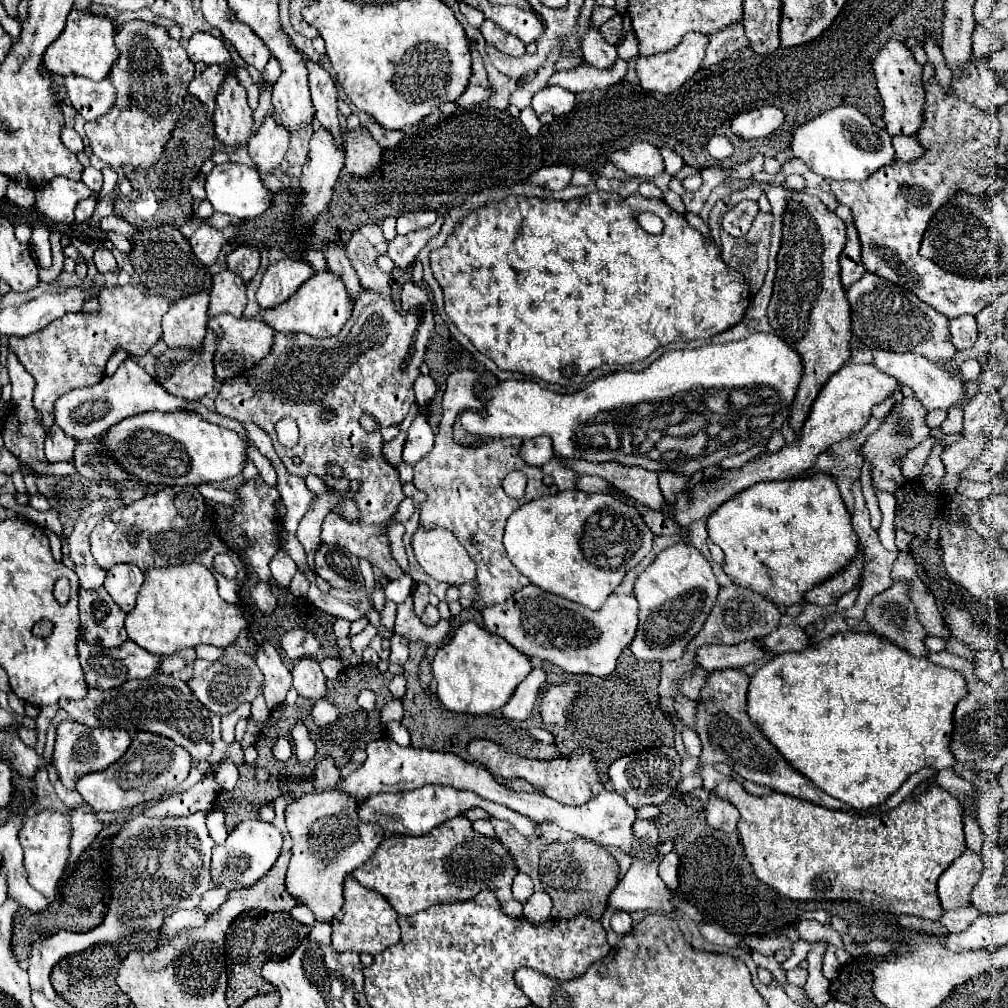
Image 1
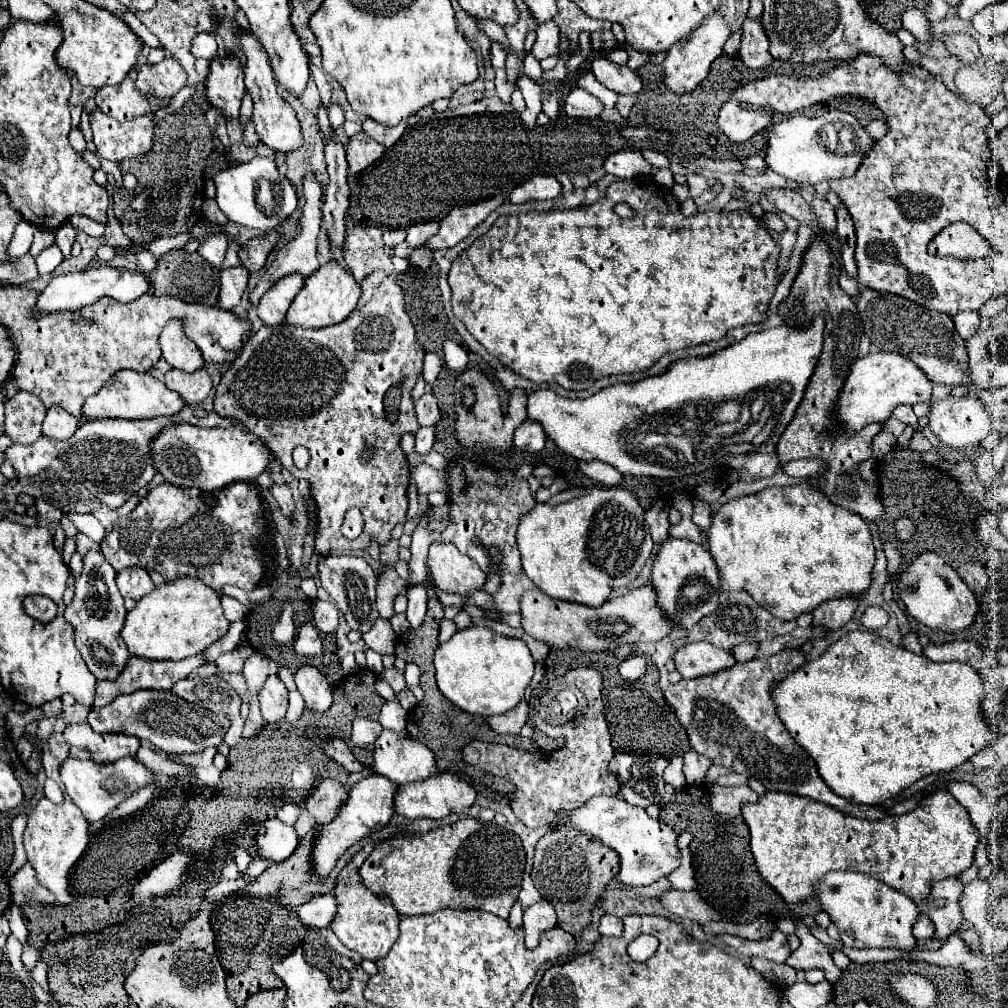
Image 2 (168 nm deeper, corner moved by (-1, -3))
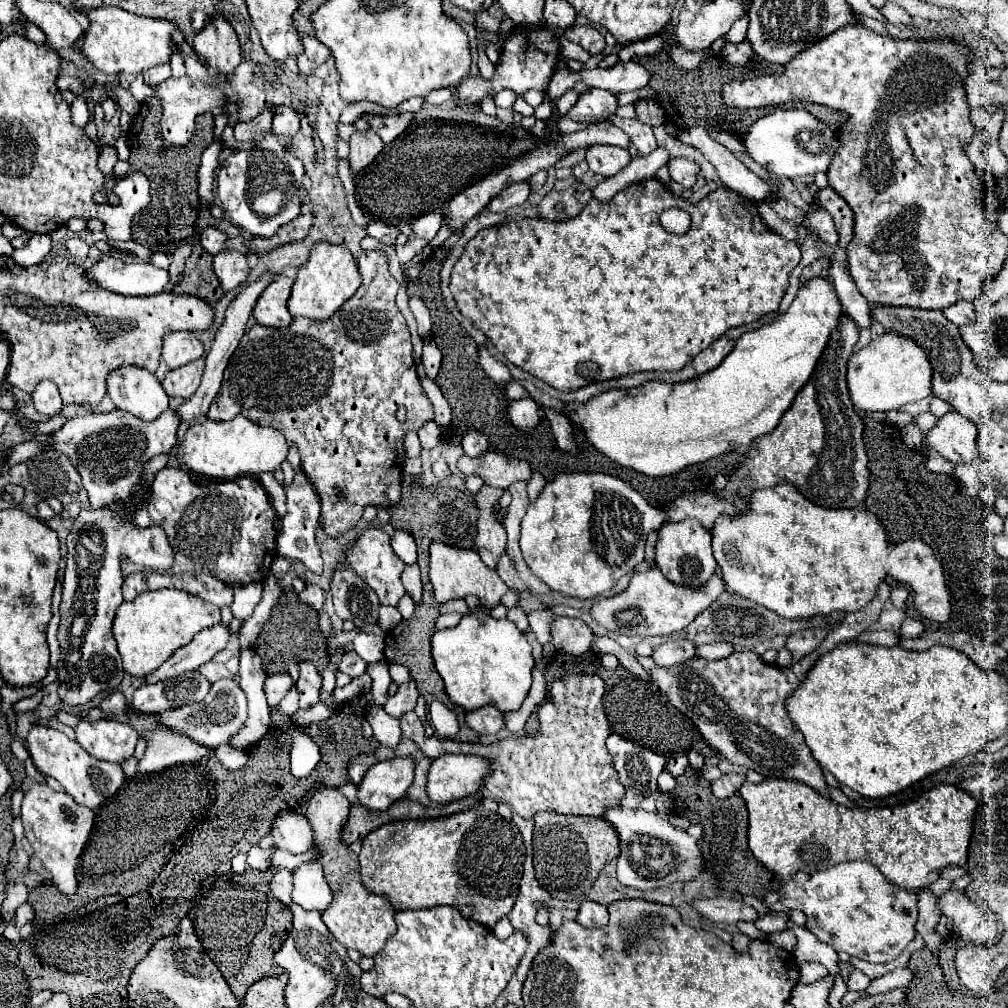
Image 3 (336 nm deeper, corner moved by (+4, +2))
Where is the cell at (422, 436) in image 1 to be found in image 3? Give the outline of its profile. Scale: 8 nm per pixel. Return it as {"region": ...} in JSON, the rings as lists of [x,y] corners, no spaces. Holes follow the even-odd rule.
{"region":[[[428,420],[428,422],[424,422],[424,426],[418,430],[418,438],[420,438],[422,448],[434,448],[434,446],[438,446],[440,440],[442,440],[442,430],[436,426],[434,420]]]}

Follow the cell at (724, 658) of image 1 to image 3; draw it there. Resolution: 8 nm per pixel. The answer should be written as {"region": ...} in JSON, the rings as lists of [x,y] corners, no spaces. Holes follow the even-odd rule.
{"region":[[[676,638],[676,640],[670,640],[666,644],[660,644],[654,648],[654,662],[658,666],[676,666],[680,662],[686,662],[690,658],[696,656],[696,646],[694,642],[690,642],[688,638]]]}

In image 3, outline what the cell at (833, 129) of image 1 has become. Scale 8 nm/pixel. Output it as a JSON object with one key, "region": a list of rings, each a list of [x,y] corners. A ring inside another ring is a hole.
{"region":[[[776,110],[756,120],[742,142],[754,162],[776,176],[790,180],[796,176],[814,176],[818,172],[826,172],[840,146],[836,130],[806,110]]]}

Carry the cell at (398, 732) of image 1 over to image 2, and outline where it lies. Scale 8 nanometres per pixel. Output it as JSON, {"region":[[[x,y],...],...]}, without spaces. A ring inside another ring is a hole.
{"region":[[[385,701],[383,709],[381,709],[379,723],[385,729],[397,727],[397,731],[401,731],[401,729],[405,729],[405,717],[407,717],[407,711],[401,707],[399,701]]]}

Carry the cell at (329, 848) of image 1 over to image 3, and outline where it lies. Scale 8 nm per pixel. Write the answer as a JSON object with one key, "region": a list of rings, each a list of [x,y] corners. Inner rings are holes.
{"region":[[[394,758],[374,764],[358,784],[358,806],[374,812],[388,810],[406,794],[406,788],[412,784],[412,776],[412,758]]]}

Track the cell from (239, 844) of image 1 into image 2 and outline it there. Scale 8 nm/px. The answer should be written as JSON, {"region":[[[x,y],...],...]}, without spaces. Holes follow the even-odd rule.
{"region":[[[277,817],[267,819],[263,829],[257,835],[257,851],[259,857],[267,857],[273,863],[281,863],[293,855],[301,837],[297,835],[295,827],[281,823]]]}

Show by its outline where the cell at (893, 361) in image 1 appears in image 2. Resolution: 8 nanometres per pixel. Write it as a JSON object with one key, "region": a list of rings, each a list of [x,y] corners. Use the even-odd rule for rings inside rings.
{"region":[[[945,397],[931,405],[929,429],[935,437],[953,449],[979,445],[991,431],[991,419],[977,399]]]}

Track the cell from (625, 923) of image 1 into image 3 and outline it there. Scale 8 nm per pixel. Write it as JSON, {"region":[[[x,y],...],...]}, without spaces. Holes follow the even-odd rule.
{"region":[[[584,900],[578,910],[576,922],[586,928],[602,928],[608,924],[608,910],[592,900]]]}

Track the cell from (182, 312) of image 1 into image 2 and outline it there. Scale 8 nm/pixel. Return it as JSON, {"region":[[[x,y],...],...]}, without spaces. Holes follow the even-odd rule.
{"region":[[[169,321],[159,337],[163,359],[185,373],[193,373],[205,365],[201,351],[197,351],[197,345],[183,333],[181,321]]]}

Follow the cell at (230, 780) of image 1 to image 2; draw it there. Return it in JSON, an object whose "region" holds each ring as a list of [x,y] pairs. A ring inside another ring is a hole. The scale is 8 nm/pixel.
{"region":[[[187,677],[183,681],[177,681],[171,693],[179,695],[179,699],[185,699],[189,703],[197,703],[213,713],[225,713],[231,719],[225,743],[229,747],[235,747],[241,741],[245,721],[239,715],[239,695],[223,677]]]}

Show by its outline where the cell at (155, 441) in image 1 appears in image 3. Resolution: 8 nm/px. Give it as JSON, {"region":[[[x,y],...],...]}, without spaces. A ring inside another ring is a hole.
{"region":[[[236,416],[228,422],[206,420],[204,424],[190,426],[184,438],[172,448],[170,458],[174,458],[184,472],[232,480],[238,476],[256,476],[258,472],[274,472],[286,460],[286,454],[288,444],[280,432],[256,426],[244,416]]]}

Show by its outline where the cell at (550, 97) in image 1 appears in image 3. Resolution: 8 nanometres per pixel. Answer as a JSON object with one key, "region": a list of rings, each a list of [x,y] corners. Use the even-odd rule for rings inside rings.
{"region":[[[590,88],[578,96],[578,102],[568,110],[568,118],[574,122],[600,122],[616,112],[616,98],[608,90]]]}

